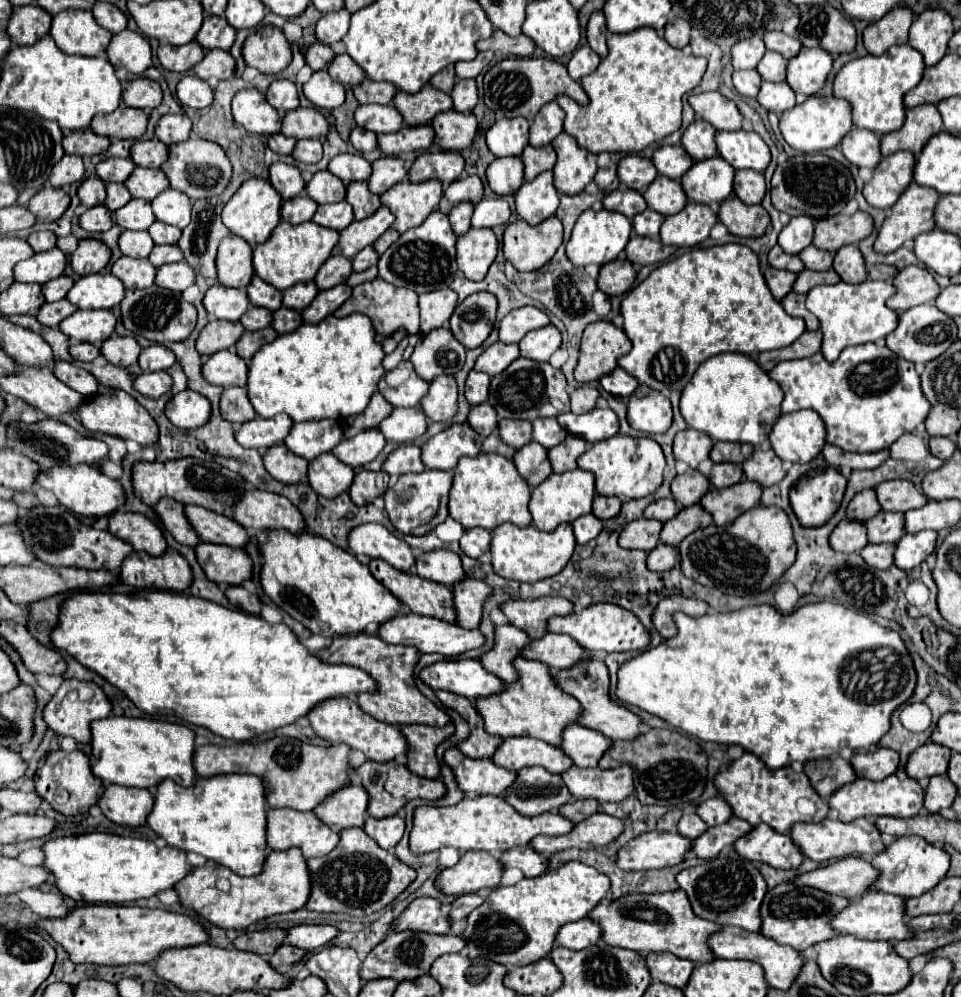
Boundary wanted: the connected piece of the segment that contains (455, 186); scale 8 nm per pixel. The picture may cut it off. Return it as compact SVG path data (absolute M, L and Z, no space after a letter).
M471 175L471 177L457 179L455 183L451 183L445 189L445 195L443 195L441 203L439 203L439 209L443 213L449 213L457 203L469 201L469 203L477 205L481 199L483 199L483 183L481 183L481 179L477 175Z

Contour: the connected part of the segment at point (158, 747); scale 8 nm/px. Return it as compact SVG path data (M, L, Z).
M105 717L91 723L91 771L105 783L155 789L161 779L173 779L181 787L191 787L195 771L191 755L195 733L179 723L147 717Z

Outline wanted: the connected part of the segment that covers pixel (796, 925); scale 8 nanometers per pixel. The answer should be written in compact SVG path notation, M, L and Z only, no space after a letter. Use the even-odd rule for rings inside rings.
M781 883L765 893L765 899L761 903L761 935L781 943L789 945L795 951L805 951L807 947L831 939L835 931L829 925L829 919L839 907L845 907L847 899L839 895L829 895L825 891L813 889L813 887L795 887L791 883Z

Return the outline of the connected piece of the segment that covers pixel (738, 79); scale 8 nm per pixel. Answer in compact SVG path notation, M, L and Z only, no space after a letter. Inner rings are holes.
M735 71L733 73L735 91L743 97L757 97L761 83L763 83L763 79L757 71Z

